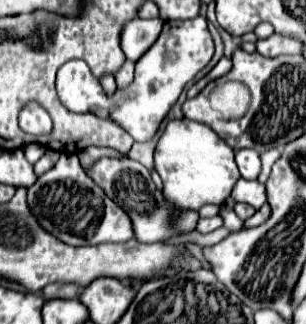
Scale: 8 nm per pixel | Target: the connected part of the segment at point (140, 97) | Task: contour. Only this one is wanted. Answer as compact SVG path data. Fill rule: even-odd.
M197 16L193 20L169 20L165 22L157 42L135 64L135 80L127 90L117 90L113 96L105 96L99 80L89 72L89 66L81 60L69 60L59 70L59 98L71 112L93 112L97 116L111 118L121 124L133 140L147 142L157 134L159 124L177 102L185 84L209 64L213 52L215 44L207 28L207 18Z

